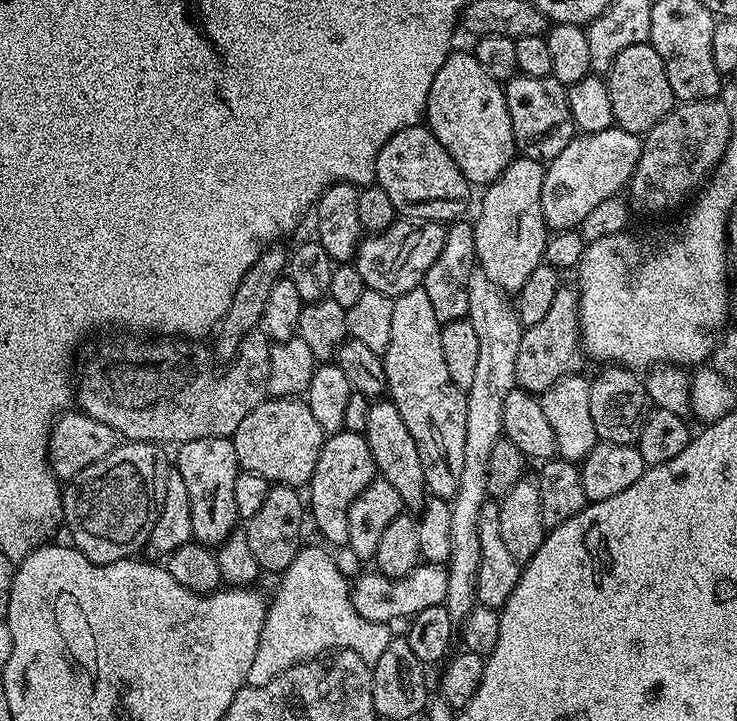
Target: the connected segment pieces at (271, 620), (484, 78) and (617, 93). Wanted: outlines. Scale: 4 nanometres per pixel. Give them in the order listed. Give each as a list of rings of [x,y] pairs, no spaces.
[[[303,545],[279,580],[280,586],[269,601],[258,650],[247,674],[246,682],[251,687],[265,685],[296,664],[342,648],[354,650],[373,666],[394,639],[387,623],[368,621],[355,610],[349,581],[336,568],[333,553],[327,547]]]
[[[468,50],[449,52],[442,70],[434,76],[428,95],[426,127],[446,148],[472,186],[494,183],[518,155],[501,81],[495,80]]]
[[[652,44],[626,46],[626,50],[614,58],[606,79],[615,127],[635,136],[643,137],[645,132],[654,130],[654,126],[658,126],[658,122],[662,122],[662,118],[666,118],[678,103],[674,90],[670,90],[670,78],[666,78],[666,66],[662,66],[662,58],[658,58],[658,50],[654,50]]]

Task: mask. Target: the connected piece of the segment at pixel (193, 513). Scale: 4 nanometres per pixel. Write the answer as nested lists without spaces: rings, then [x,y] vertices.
[[[226,437],[197,438],[186,442],[175,449],[176,460],[174,466],[186,486],[190,497],[190,526],[192,527],[192,540],[205,546],[218,546],[228,535],[237,531],[239,512],[234,502],[235,478],[240,468],[238,458],[234,454],[232,441]]]

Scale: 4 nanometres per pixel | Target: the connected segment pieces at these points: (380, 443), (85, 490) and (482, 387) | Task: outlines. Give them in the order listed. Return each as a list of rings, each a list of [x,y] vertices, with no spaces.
[[[388,398],[370,403],[370,415],[366,417],[366,430],[362,434],[368,439],[377,473],[386,482],[390,482],[394,490],[398,490],[398,494],[404,499],[405,509],[419,509],[426,499],[422,458],[418,458],[418,446],[414,438],[410,438],[410,430],[406,430],[406,422],[402,422],[398,406],[394,406]]]
[[[124,442],[113,447],[110,454],[106,454],[106,458],[102,458],[98,462],[94,462],[90,466],[86,466],[86,470],[82,470],[67,485],[68,488],[64,492],[64,524],[68,527],[68,532],[72,535],[70,539],[71,547],[77,548],[78,551],[90,562],[95,564],[113,564],[119,560],[133,559],[137,554],[145,551],[148,539],[150,538],[150,530],[154,530],[154,522],[158,522],[158,514],[162,510],[162,498],[166,498],[166,474],[168,473],[169,461],[164,461],[161,445],[151,442]]]
[[[479,270],[470,278],[470,310],[466,318],[474,326],[474,334],[478,334],[478,367],[474,370],[474,382],[470,382],[466,390],[466,454],[462,458],[462,478],[458,478],[458,490],[450,501],[450,554],[446,561],[448,581],[443,603],[456,626],[463,624],[478,606],[478,566],[482,562],[478,522],[482,506],[490,500],[490,454],[504,430],[502,406],[506,406],[510,390],[517,387],[514,366],[518,363],[518,346],[525,329],[513,301]]]

